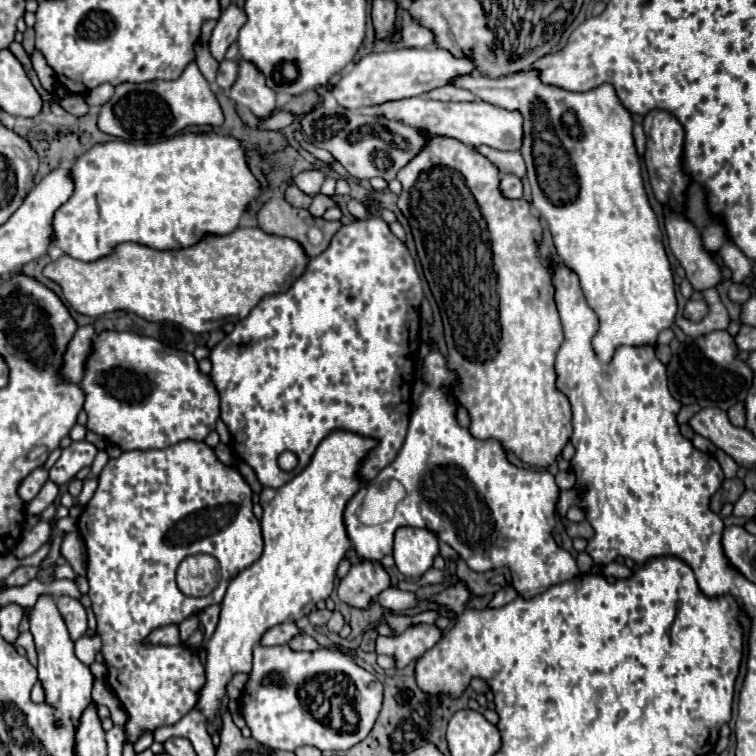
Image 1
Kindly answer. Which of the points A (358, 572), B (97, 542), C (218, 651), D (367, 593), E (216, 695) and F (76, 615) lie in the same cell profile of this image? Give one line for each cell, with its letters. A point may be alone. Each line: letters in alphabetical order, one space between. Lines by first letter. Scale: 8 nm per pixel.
A D
B
C E
F

